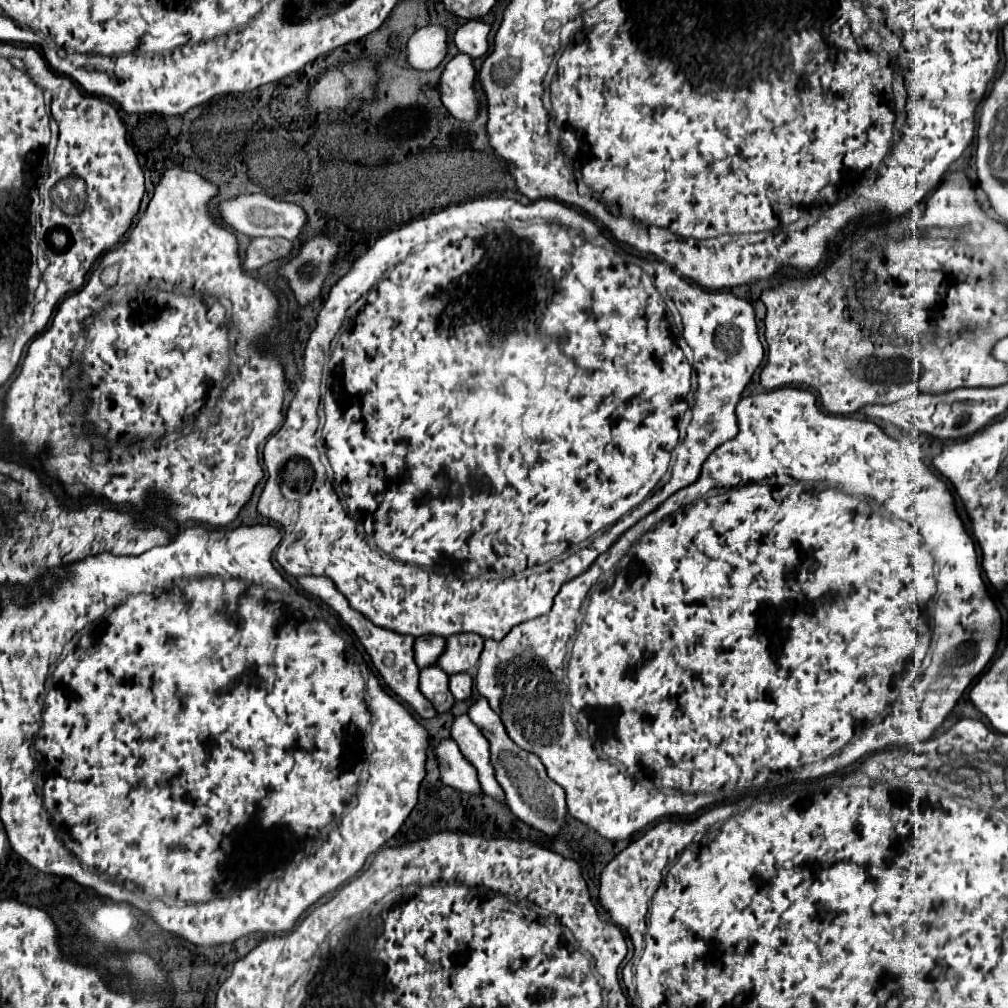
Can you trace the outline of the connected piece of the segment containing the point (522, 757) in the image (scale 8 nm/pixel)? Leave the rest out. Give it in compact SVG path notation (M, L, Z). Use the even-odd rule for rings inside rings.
M478 697L470 705L468 717L472 719L474 725L478 725L478 729L482 729L484 737L490 743L490 761L498 775L498 783L504 789L504 801L506 801L508 809L516 817L520 817L524 823L528 823L534 829L544 831L546 835L560 833L560 829L564 825L564 817L568 813L566 799L564 799L564 791L554 781L550 781L550 777L546 777L546 769L544 769L542 761L538 757L534 757L532 753L518 749L518 745L514 745L514 741L510 741L500 717L490 709L490 705L484 697Z

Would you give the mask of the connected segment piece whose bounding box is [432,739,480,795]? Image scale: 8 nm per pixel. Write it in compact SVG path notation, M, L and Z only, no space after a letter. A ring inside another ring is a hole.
M440 739L434 743L434 755L438 759L440 781L448 783L454 789L466 793L478 793L480 783L476 779L476 769L464 759L458 745L452 739Z

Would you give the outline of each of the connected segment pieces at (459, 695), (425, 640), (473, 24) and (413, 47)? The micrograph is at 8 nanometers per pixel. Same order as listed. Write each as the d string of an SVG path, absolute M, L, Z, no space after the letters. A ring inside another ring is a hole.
M456 673L454 677L450 677L450 691L458 701L468 699L472 691L472 677L468 673Z
M416 637L414 641L416 665L422 669L436 663L438 655L444 651L444 645L446 645L444 637Z
M466 21L456 29L454 43L458 51L476 59L488 51L488 33L490 33L490 25L482 21Z
M428 25L414 31L406 43L406 59L414 69L434 69L446 55L446 29Z

